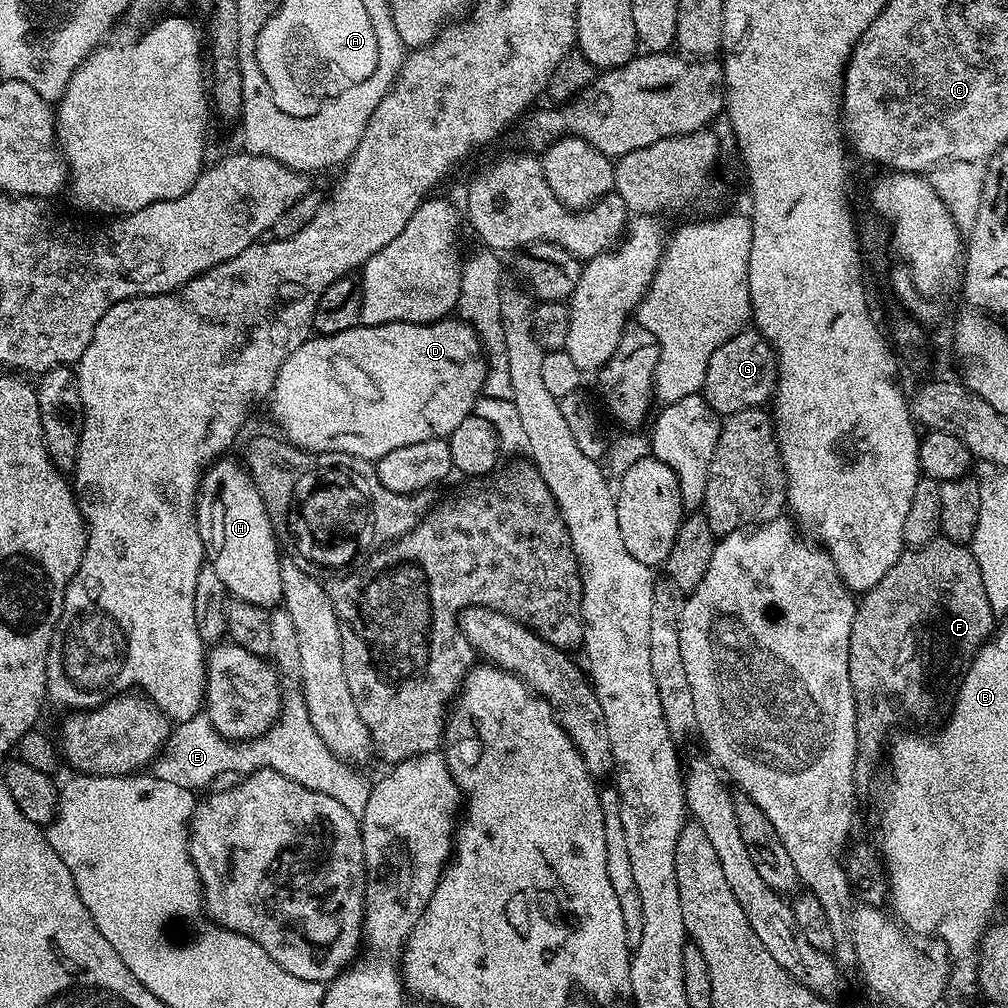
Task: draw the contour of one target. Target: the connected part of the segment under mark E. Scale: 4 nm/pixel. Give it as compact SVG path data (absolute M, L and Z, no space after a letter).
M200 713L192 719L179 721L173 727L164 751L152 762L150 772L158 780L198 792L222 774L247 774L248 752L244 752L242 742L229 742L225 739L208 716Z

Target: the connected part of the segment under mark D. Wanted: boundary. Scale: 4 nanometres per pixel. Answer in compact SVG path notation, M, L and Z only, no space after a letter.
M459 318L357 326L333 336L316 334L282 362L270 393L272 416L280 423L283 439L297 448L341 452L375 462L398 446L451 436L458 422L473 415L487 372L480 337Z

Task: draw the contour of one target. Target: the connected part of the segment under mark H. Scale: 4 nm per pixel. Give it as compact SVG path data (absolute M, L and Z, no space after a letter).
M221 458L211 465L206 472L206 488L208 484L208 513L202 516L202 535L206 549L207 563L222 578L229 593L235 599L254 602L269 610L277 607L283 601L282 594L282 552L278 547L276 532L268 517L266 506L248 477L245 465L239 459Z

